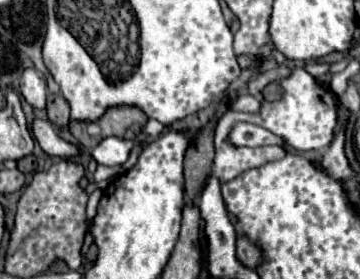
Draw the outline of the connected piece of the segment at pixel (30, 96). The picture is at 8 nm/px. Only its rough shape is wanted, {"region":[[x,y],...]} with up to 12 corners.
{"region":[[35,68],[21,76],[19,94],[37,110],[47,106],[47,84]]}

